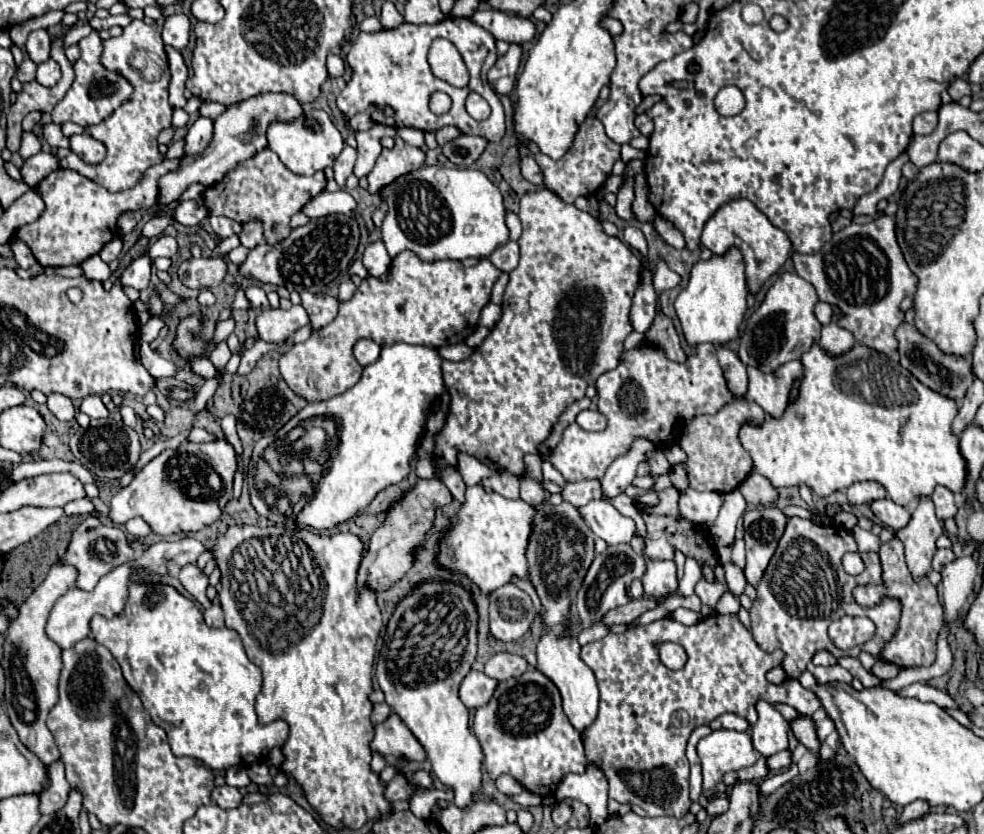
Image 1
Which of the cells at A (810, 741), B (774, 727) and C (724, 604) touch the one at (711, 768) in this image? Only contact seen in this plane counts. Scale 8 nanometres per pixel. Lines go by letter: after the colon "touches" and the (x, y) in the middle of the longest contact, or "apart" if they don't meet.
A: apart
B: touches (753, 745)
C: apart

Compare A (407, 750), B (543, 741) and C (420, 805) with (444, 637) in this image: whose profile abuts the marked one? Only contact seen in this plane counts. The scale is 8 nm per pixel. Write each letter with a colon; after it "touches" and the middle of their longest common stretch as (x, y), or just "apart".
A: touches (412, 733)
B: touches (477, 740)
C: touches (453, 793)

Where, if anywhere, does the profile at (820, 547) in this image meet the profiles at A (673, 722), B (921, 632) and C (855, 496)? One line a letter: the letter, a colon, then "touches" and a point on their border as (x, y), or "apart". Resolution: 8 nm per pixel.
A: touches (766, 650)
B: touches (879, 603)
C: apart

